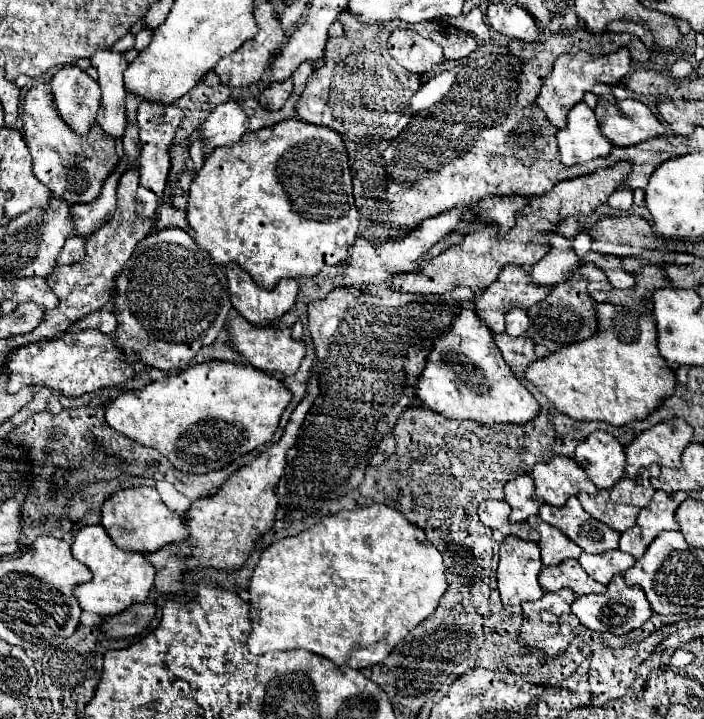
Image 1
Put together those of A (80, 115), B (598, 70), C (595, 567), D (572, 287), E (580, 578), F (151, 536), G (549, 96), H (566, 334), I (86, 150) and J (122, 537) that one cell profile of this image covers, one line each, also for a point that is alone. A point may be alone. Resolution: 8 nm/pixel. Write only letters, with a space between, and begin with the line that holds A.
A
B G
C
D H
E
F J
I

